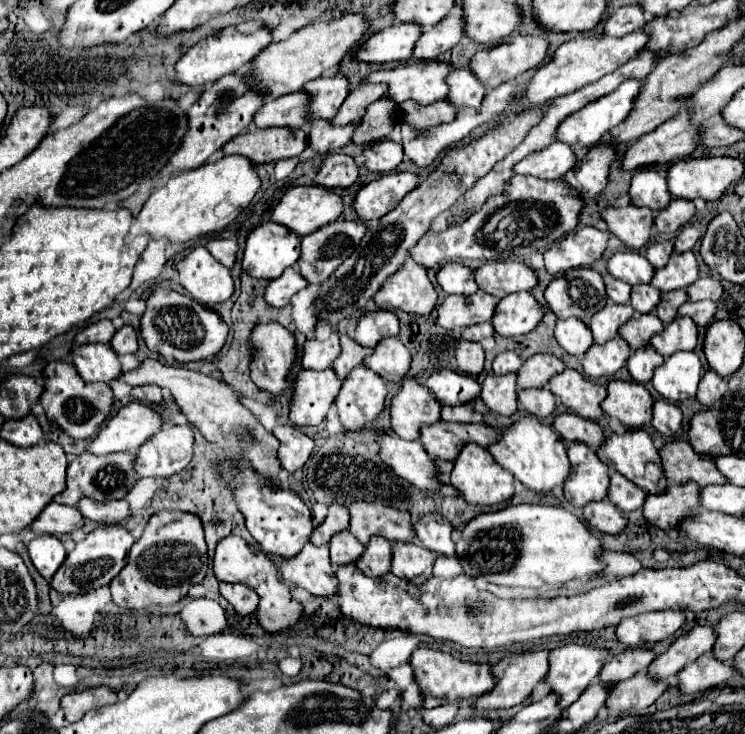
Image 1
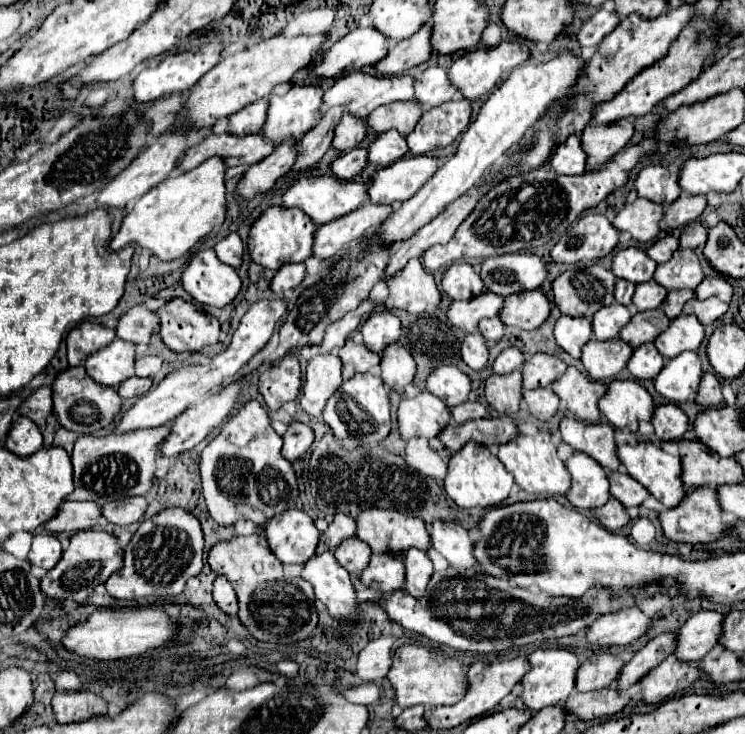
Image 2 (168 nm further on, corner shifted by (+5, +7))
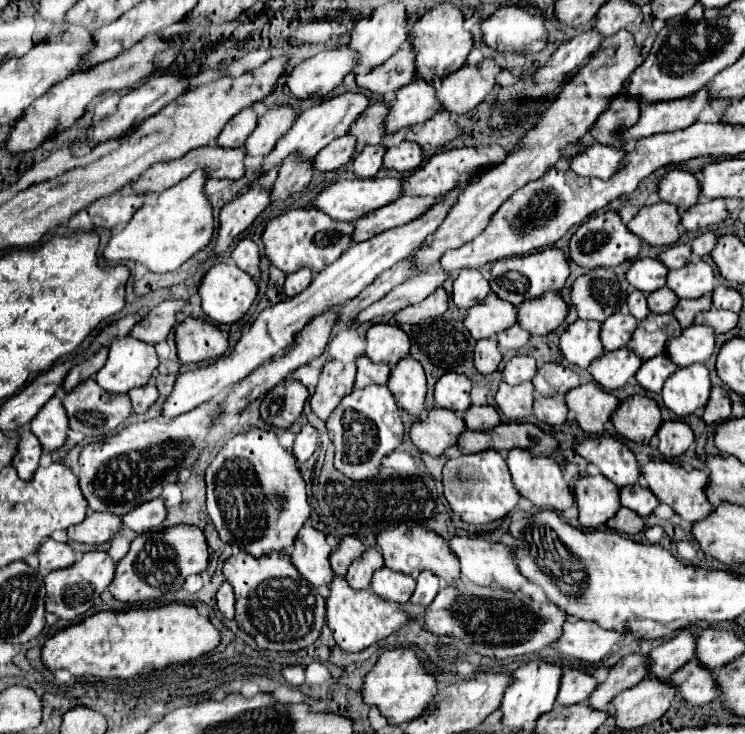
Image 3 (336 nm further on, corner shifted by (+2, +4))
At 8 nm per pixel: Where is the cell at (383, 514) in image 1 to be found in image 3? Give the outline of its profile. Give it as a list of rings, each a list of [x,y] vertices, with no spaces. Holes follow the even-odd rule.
[[[398,526],[398,528],[388,528],[386,532],[378,534],[376,544],[382,550],[384,556],[384,564],[390,570],[402,572],[406,576],[418,578],[418,574],[422,570],[430,570],[434,572],[438,578],[446,580],[448,586],[454,586],[456,580],[460,578],[460,566],[458,566],[458,558],[456,554],[448,548],[448,544],[444,542],[444,538],[440,538],[436,532],[422,528],[422,526]]]

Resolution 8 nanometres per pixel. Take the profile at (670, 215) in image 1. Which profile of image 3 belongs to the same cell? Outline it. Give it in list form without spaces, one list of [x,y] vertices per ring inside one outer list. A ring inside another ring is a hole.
[[[708,200],[708,202],[698,202],[690,212],[682,214],[682,226],[686,230],[704,230],[708,226],[720,224],[728,218],[726,202],[724,200]]]

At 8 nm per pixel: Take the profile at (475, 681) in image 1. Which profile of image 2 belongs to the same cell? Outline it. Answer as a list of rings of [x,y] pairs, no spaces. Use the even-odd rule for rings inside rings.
[[[401,645],[393,655],[393,665],[389,669],[387,679],[397,691],[395,703],[403,709],[413,705],[425,705],[425,707],[437,707],[437,705],[455,705],[461,701],[467,693],[467,675],[463,665],[457,659],[451,659],[447,655],[429,651],[419,645]]]

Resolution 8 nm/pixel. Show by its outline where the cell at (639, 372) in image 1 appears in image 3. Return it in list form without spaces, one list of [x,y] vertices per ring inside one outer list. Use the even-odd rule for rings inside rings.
[[[654,356],[654,360],[646,360],[642,364],[642,368],[636,372],[636,380],[640,386],[644,386],[644,390],[650,392],[660,392],[666,378],[670,374],[674,374],[678,370],[678,366],[666,356]]]

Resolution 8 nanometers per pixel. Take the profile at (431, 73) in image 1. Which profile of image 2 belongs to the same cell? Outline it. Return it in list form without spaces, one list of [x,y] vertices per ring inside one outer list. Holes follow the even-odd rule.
[[[351,71],[351,73],[341,75],[335,81],[335,85],[325,91],[323,111],[331,109],[333,105],[345,105],[349,113],[365,119],[379,105],[387,105],[387,103],[395,103],[395,101],[411,101],[411,99],[415,99],[415,79],[409,77],[409,75],[375,77],[375,75],[369,75],[369,73],[363,73],[363,71]]]

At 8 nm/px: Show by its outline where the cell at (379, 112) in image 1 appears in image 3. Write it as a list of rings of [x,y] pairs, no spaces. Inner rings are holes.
[[[342,136],[338,140],[334,140],[334,144],[328,144],[326,148],[322,148],[322,152],[318,152],[318,156],[314,156],[312,166],[320,172],[338,170],[340,166],[350,162],[350,158],[354,156],[354,150],[356,150],[354,140],[350,140],[350,136]]]

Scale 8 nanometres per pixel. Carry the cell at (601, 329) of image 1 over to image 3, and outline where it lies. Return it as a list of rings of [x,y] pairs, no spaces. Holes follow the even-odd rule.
[[[616,312],[614,316],[610,316],[602,324],[602,332],[600,332],[604,350],[618,350],[618,348],[626,346],[626,342],[632,338],[636,326],[638,326],[638,320],[634,320],[634,316],[630,316],[630,314]]]

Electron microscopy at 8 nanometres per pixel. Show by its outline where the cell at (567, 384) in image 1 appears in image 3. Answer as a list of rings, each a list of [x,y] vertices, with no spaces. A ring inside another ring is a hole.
[[[582,384],[566,394],[566,404],[576,414],[576,422],[584,432],[602,434],[620,402],[598,384]]]

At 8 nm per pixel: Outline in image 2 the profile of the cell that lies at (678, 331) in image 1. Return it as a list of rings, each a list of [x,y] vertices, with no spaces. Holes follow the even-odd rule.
[[[681,313],[663,333],[659,333],[659,337],[655,339],[655,347],[659,349],[659,353],[663,353],[665,359],[673,359],[683,351],[697,351],[703,337],[705,331],[699,319],[695,315]]]

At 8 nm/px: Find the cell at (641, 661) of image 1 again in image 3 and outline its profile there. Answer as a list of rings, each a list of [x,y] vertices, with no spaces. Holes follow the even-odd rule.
[[[568,668],[562,674],[556,702],[560,706],[572,706],[572,704],[586,702],[586,696],[590,696],[590,690],[594,690],[596,686],[598,682],[590,672]]]

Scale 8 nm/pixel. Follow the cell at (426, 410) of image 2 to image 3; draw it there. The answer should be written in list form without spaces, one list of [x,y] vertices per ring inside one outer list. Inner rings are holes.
[[[434,408],[428,412],[426,420],[414,422],[410,438],[420,452],[430,456],[442,456],[446,448],[458,444],[458,436],[466,430],[462,414],[446,412],[444,408]]]

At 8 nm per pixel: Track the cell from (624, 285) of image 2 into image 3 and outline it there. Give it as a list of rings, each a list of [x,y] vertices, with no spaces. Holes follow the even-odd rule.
[[[632,290],[630,296],[628,296],[628,310],[638,320],[644,320],[650,314],[650,310],[646,306],[646,298],[648,298],[648,294],[646,292],[638,292],[638,290]]]

